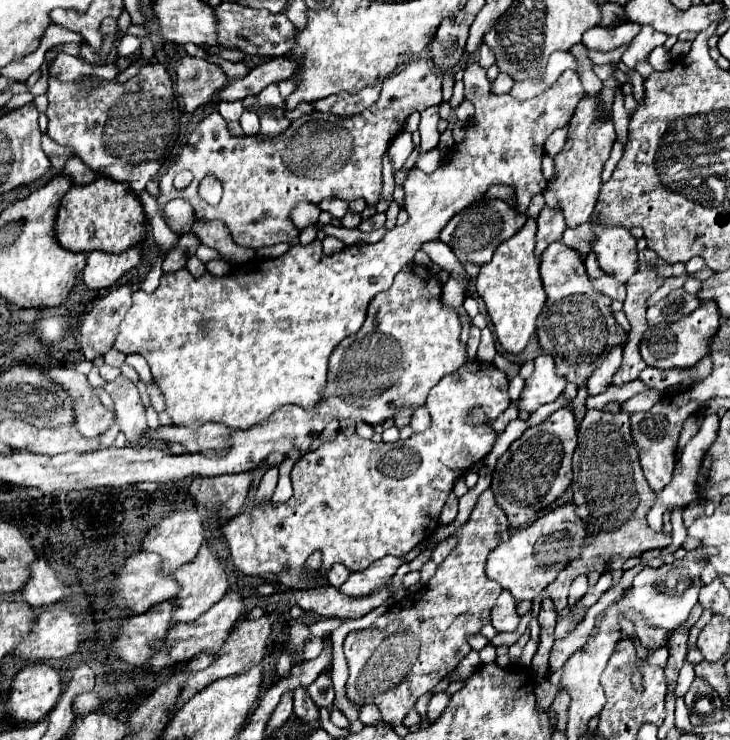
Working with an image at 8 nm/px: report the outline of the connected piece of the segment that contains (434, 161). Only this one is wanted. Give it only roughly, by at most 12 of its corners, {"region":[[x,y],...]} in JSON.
{"region":[[440,152],[420,154],[417,167],[432,173],[441,166]]}

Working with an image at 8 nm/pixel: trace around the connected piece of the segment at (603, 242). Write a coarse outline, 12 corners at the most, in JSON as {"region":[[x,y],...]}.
{"region":[[591,227],[599,267],[627,283],[639,267],[625,227]]}

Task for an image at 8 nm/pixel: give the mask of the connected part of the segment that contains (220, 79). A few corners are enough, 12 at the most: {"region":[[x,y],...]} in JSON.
{"region":[[183,57],[177,95],[189,113],[227,85],[223,69]]}

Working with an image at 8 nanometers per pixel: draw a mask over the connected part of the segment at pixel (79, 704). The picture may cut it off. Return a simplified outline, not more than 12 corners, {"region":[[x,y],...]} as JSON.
{"region":[[93,691],[75,697],[77,717],[101,707]]}

